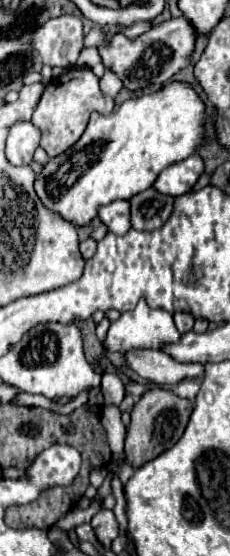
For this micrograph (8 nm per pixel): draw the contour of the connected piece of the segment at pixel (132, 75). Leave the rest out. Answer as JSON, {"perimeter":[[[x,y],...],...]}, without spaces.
{"perimeter":[[[178,17],[154,25],[148,33],[140,35],[136,41],[128,41],[122,33],[114,33],[110,45],[100,47],[98,53],[106,69],[112,69],[122,79],[124,87],[136,91],[142,89],[142,65],[144,65],[144,87],[146,85],[162,87],[166,81],[170,81],[172,75],[176,75],[180,69],[184,69],[190,63],[190,57],[196,47],[196,39],[198,33],[194,25],[186,17]]]}

